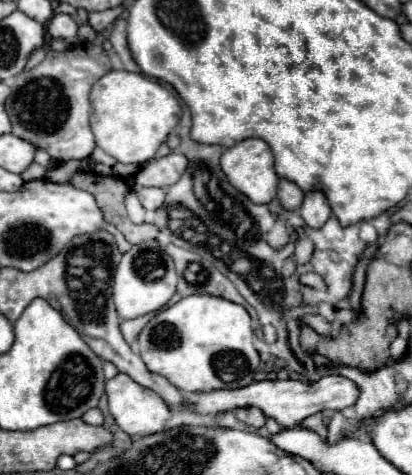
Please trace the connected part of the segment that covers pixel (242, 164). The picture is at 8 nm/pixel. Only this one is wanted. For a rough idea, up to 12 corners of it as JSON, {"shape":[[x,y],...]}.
{"shape":[[269,144],[227,148],[221,168],[251,202],[269,204],[279,176]]}

